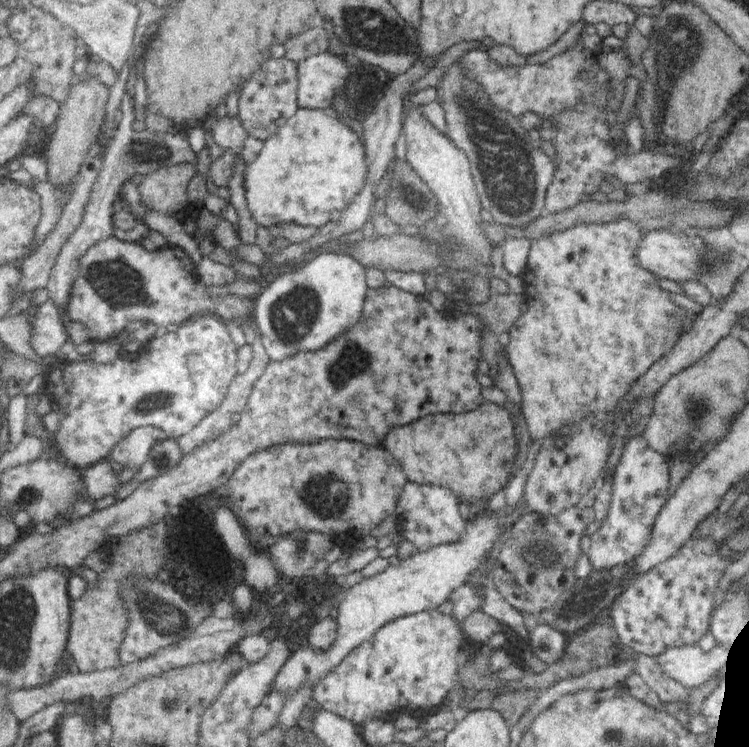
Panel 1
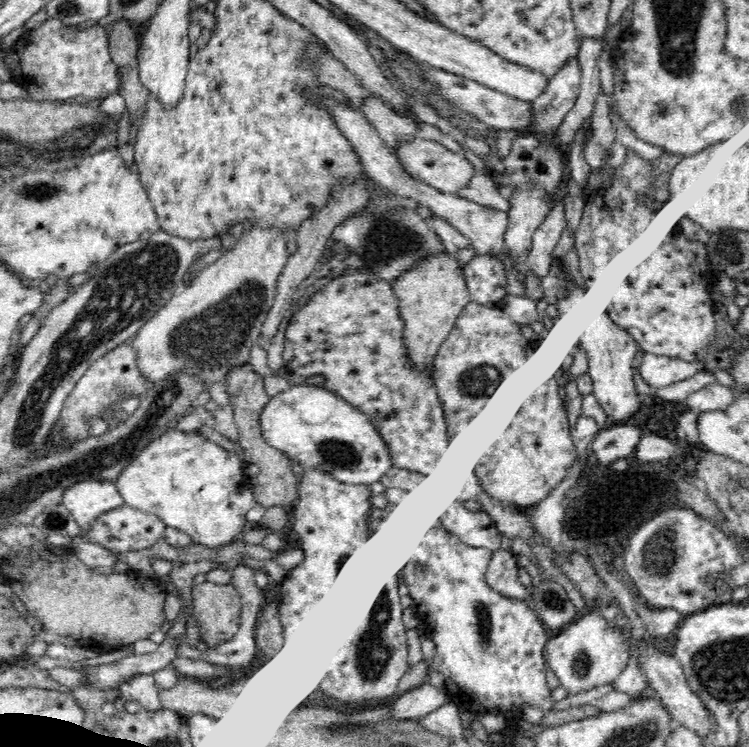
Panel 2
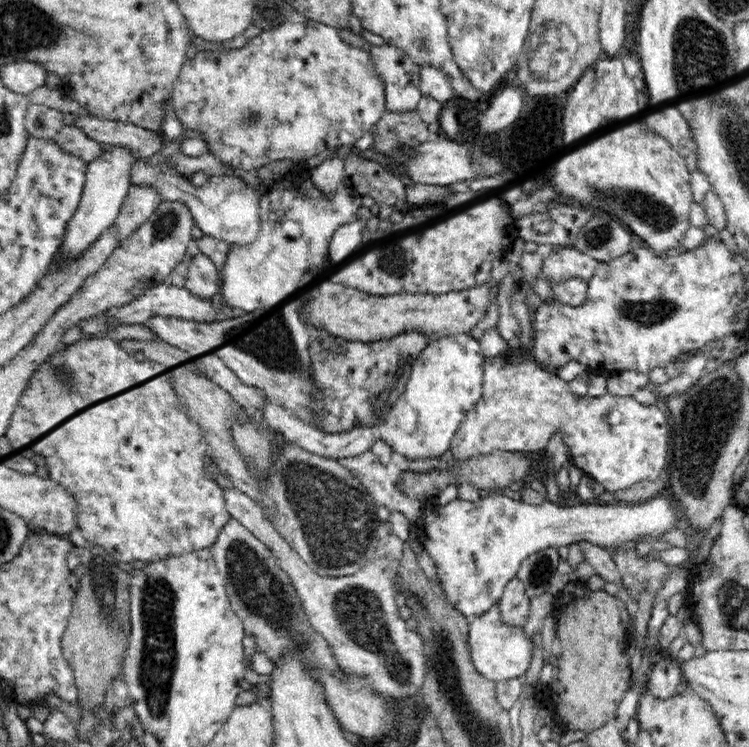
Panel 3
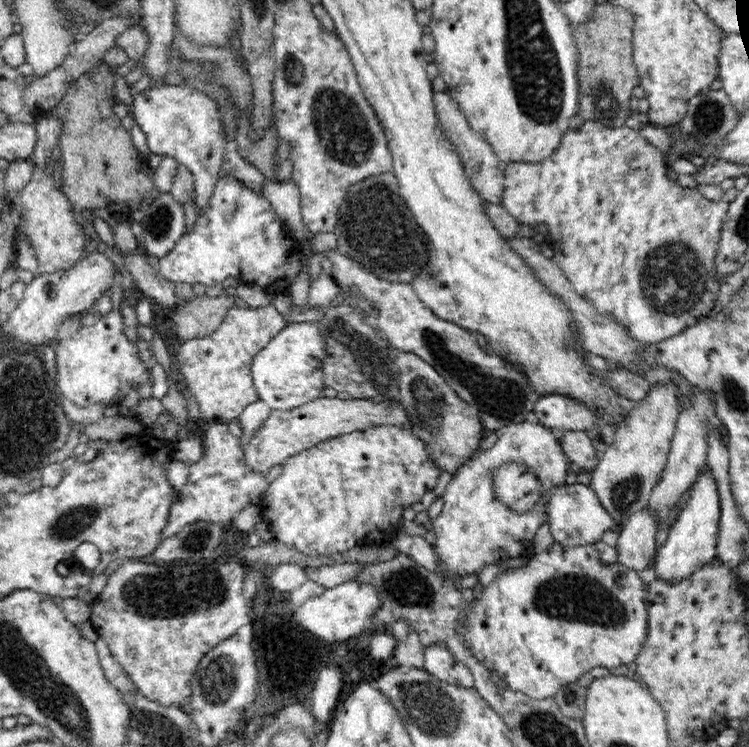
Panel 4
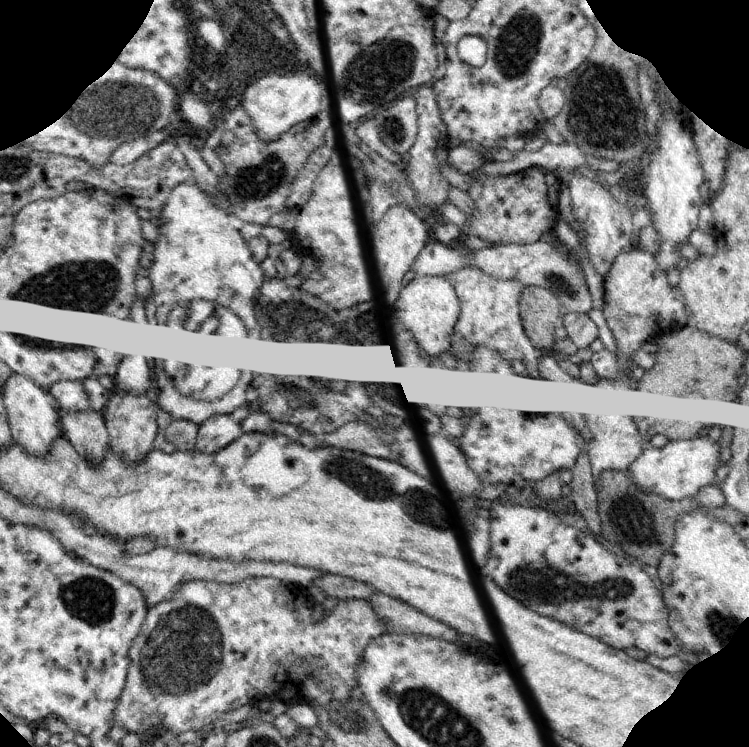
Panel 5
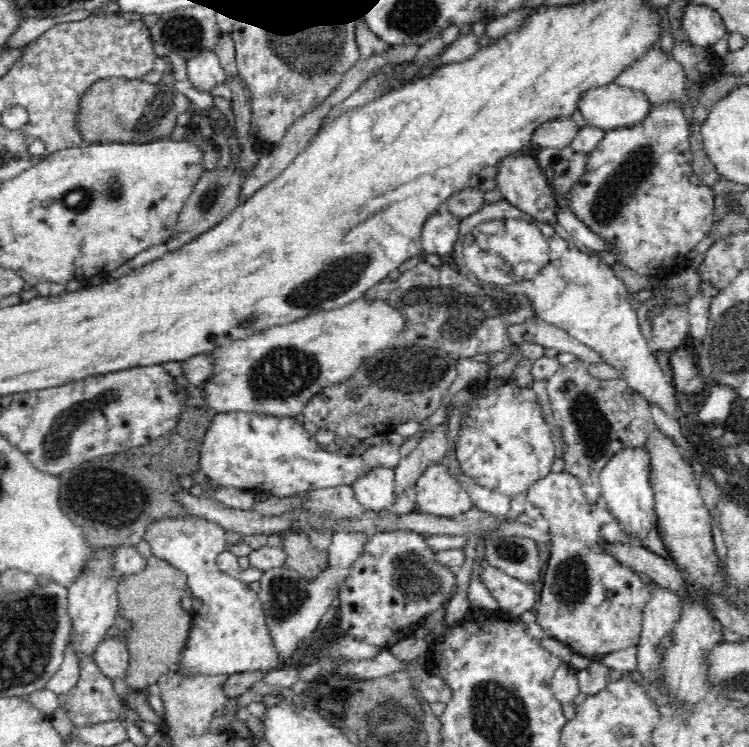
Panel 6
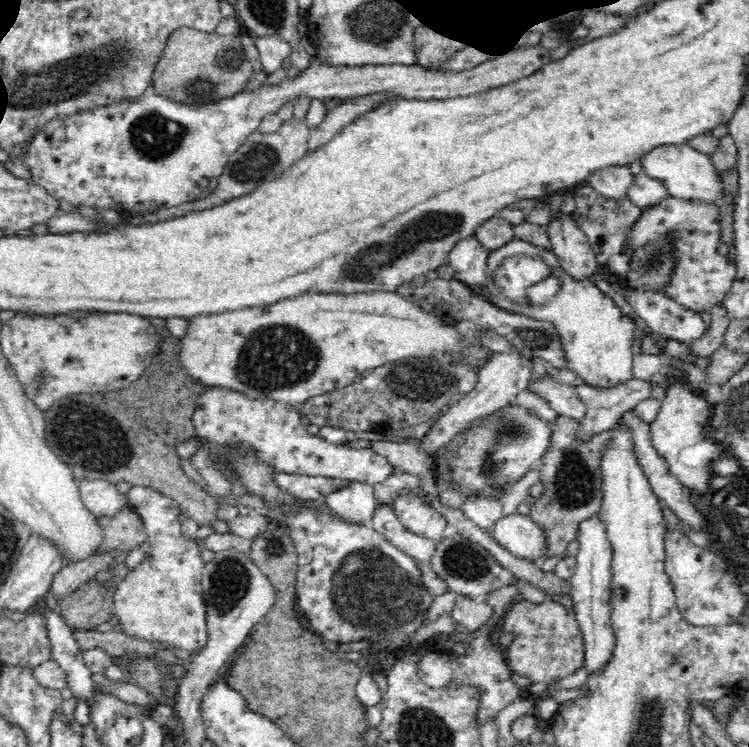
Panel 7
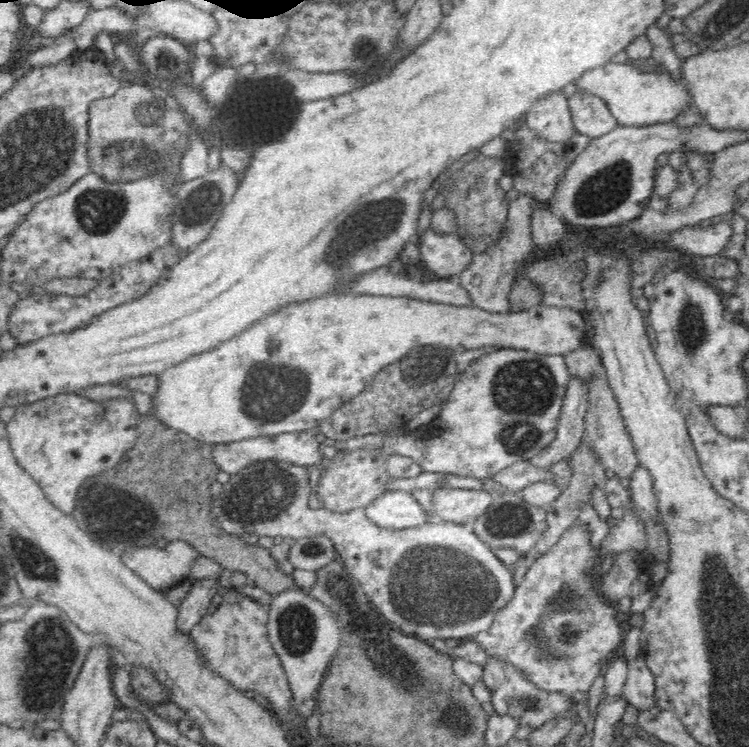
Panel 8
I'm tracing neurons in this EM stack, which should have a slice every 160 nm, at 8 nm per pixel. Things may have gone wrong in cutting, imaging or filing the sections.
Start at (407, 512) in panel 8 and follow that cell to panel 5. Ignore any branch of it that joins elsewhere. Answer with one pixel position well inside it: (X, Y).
(427, 306)

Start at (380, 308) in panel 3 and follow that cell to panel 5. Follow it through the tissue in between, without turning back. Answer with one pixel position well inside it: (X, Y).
(400, 235)

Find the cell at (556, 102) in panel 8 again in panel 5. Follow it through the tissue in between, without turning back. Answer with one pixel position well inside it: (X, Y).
(87, 432)

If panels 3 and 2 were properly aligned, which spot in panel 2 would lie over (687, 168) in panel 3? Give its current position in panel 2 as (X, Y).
(626, 671)

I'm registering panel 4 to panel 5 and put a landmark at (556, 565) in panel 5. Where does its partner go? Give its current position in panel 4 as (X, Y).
(319, 128)

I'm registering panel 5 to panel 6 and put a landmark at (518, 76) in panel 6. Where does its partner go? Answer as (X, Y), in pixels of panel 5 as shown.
(68, 489)

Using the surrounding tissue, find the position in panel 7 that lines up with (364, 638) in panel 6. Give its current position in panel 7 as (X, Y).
(309, 630)

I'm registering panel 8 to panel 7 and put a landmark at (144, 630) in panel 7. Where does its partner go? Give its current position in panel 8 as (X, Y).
(230, 687)

